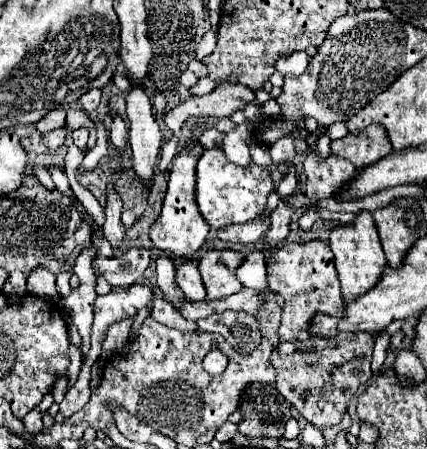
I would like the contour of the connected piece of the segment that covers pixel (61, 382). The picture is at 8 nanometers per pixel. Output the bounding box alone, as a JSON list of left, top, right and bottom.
[52,375,69,404]

